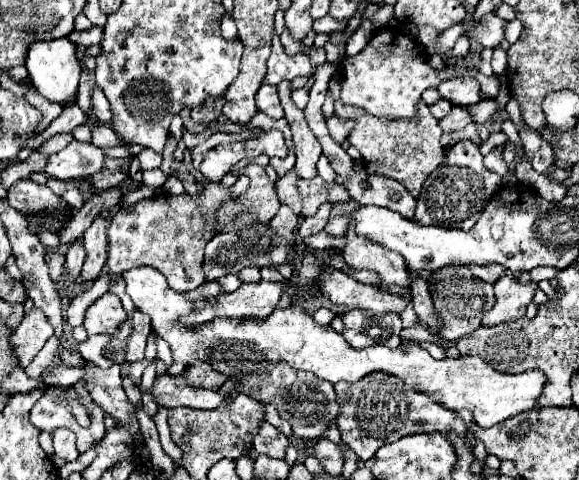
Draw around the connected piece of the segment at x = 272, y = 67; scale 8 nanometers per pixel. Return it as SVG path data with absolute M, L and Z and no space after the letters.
M273 36L273 50L267 60L267 84L279 84L283 80L293 80L297 76L311 76L310 59L305 54L296 55L295 58L287 56L279 44L279 36Z

